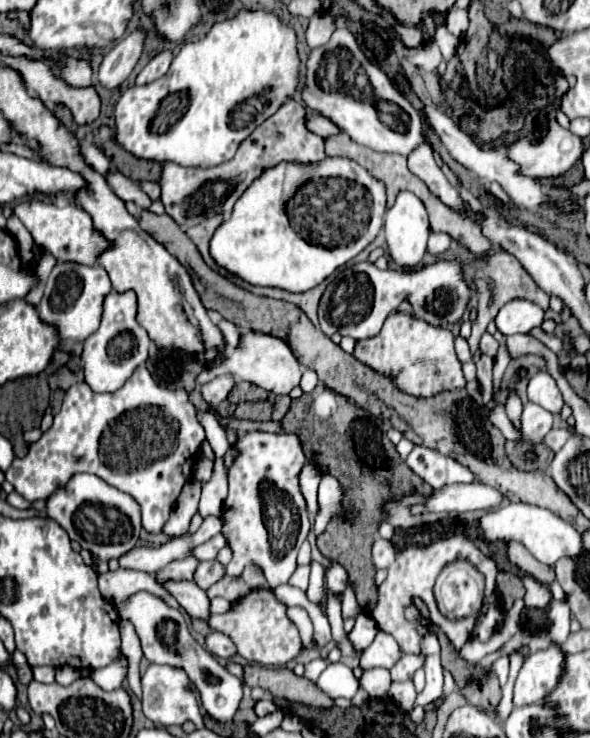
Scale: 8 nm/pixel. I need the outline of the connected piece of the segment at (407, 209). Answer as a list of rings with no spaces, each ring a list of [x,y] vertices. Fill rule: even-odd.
[[[402,191],[396,197],[396,203],[392,205],[390,211],[386,211],[384,217],[384,231],[386,231],[386,243],[388,243],[388,255],[392,257],[392,261],[398,267],[406,267],[406,269],[414,269],[424,253],[426,253],[426,241],[430,235],[430,227],[428,227],[428,215],[426,215],[426,207],[424,203],[410,191]]]

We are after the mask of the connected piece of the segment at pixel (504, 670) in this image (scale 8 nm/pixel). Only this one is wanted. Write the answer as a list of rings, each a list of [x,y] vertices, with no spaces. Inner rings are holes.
[[[502,655],[500,659],[496,659],[496,663],[494,663],[494,667],[492,667],[492,671],[494,671],[494,673],[498,675],[498,679],[500,679],[500,685],[504,685],[506,679],[508,679],[508,667],[510,667],[508,655]]]

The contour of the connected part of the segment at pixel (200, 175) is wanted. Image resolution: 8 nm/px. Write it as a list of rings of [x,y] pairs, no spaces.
[[[288,99],[282,103],[282,107],[268,117],[262,125],[258,125],[248,139],[244,139],[236,151],[236,155],[220,163],[216,167],[208,169],[198,169],[198,167],[182,167],[170,161],[162,163],[162,173],[160,173],[160,201],[166,207],[166,213],[182,227],[192,227],[200,223],[204,217],[212,215],[228,215],[236,203],[236,199],[246,191],[246,187],[266,169],[272,167],[280,161],[298,161],[302,165],[306,163],[316,163],[326,157],[324,153],[324,141],[310,133],[304,125],[306,109],[302,103]]]

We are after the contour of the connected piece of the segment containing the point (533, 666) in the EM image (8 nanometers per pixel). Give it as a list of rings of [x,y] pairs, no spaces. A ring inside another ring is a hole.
[[[556,643],[532,653],[518,673],[514,685],[514,705],[522,707],[540,703],[546,695],[550,695],[564,675],[564,657],[566,653]]]

